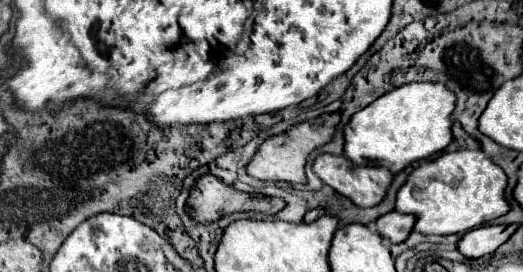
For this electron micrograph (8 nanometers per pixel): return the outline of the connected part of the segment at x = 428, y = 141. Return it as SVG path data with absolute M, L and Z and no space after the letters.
M443 83L401 85L351 117L345 125L345 155L355 165L387 167L397 175L413 161L427 159L453 141L453 107L455 95Z

